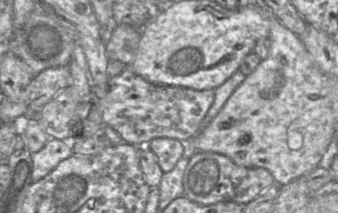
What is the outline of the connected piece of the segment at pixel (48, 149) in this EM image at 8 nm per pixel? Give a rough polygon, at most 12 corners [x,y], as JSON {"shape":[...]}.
{"shape":[[50,138],[31,155],[32,183],[73,154],[64,140]]}

